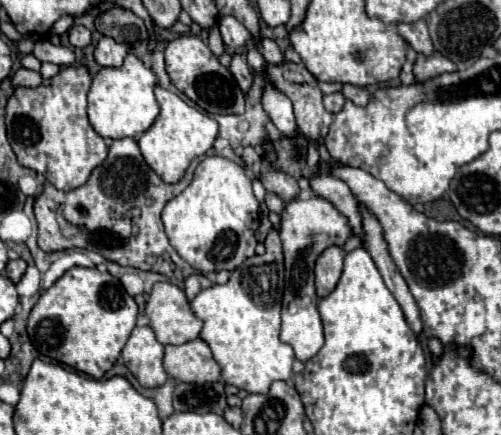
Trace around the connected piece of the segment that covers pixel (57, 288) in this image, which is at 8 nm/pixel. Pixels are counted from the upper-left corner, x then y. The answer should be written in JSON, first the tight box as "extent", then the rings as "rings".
{"extent":[28,266,138,378],"rings":[[[74,266],[42,292],[28,316],[28,336],[34,348],[92,378],[102,378],[120,356],[136,326],[138,306],[118,278],[96,268]]]}

